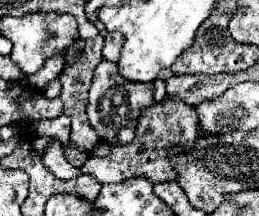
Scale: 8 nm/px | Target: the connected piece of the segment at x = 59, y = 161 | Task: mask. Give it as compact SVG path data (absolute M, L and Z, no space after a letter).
M51 140L41 154L47 170L61 180L69 180L80 174L80 169L71 165L64 157L64 150L59 140Z

